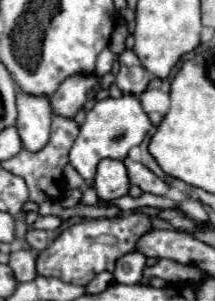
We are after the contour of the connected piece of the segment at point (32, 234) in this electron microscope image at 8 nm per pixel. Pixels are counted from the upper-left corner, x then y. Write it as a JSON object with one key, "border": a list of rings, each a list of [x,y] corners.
{"border":[[[29,228],[29,230],[27,230],[27,234],[25,234],[25,242],[27,242],[33,250],[41,252],[41,250],[47,246],[47,232],[45,232],[45,230]]]}

